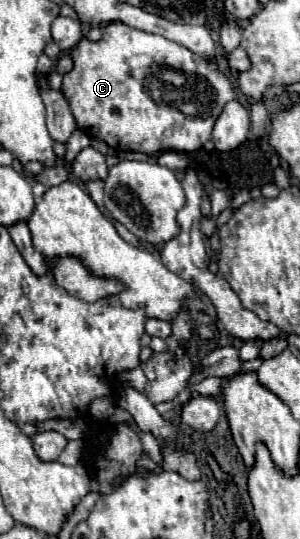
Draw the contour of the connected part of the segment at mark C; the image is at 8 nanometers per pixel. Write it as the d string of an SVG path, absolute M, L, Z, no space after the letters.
M109 22L103 28L99 42L81 38L81 42L71 50L71 60L73 68L63 76L61 90L75 122L87 136L101 136L101 140L115 150L143 152L147 156L167 150L199 150L211 138L213 124L223 106L235 96L229 78L219 68L213 68L205 58L197 58L191 50L173 40L141 32L123 22Z

